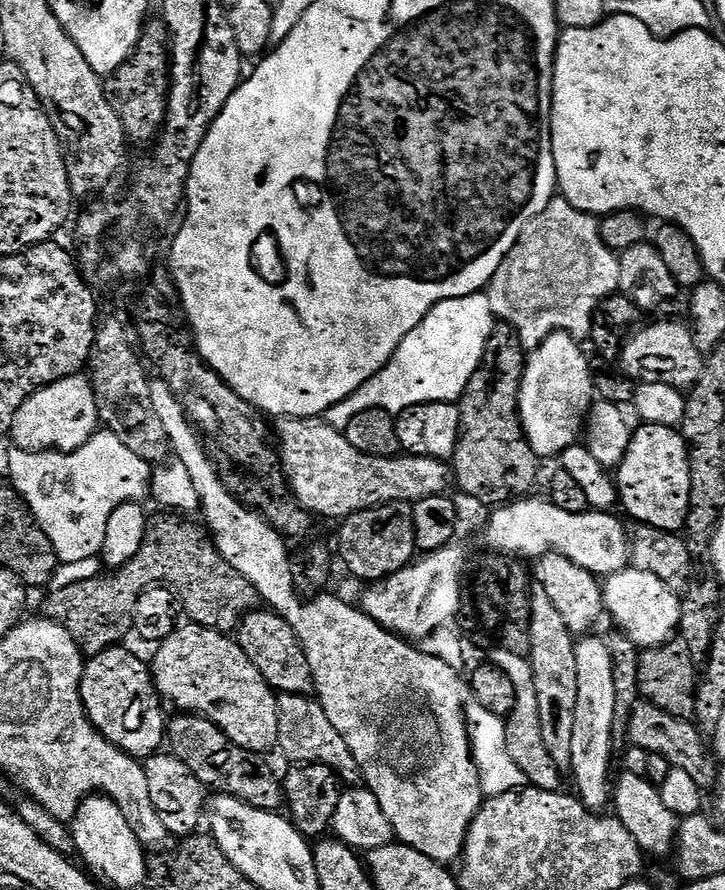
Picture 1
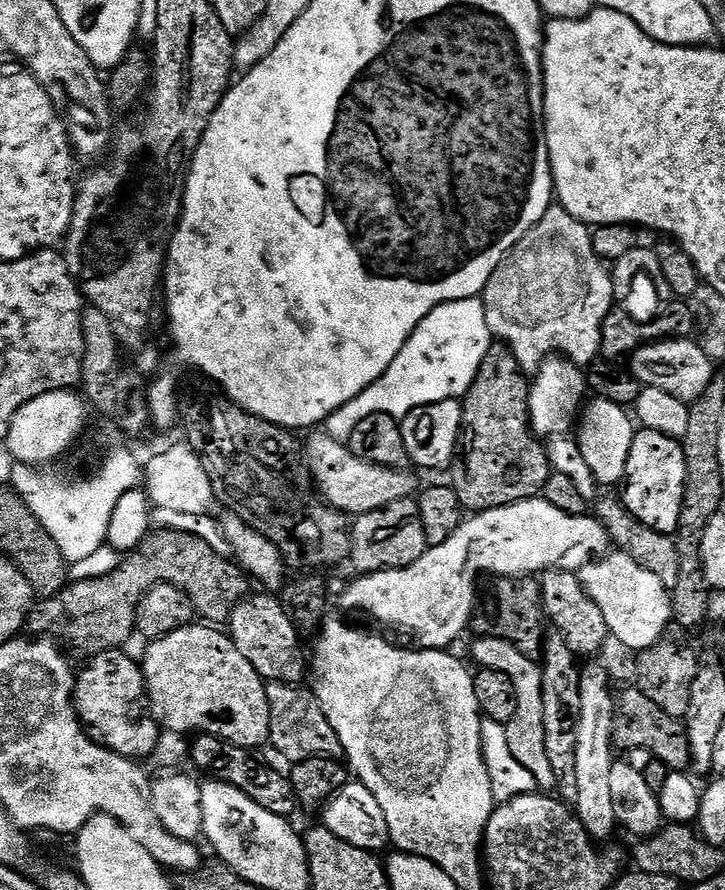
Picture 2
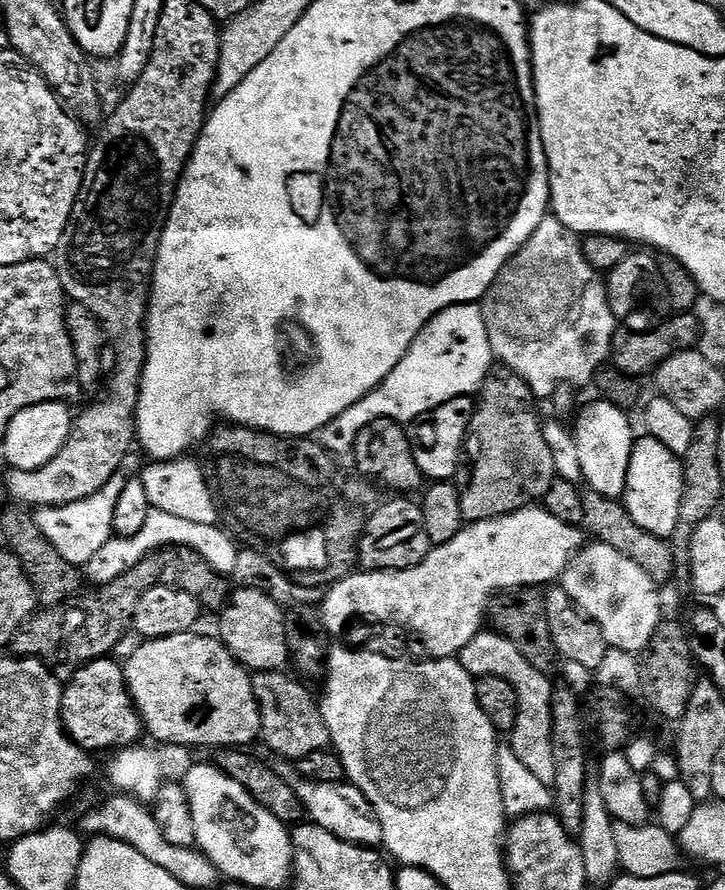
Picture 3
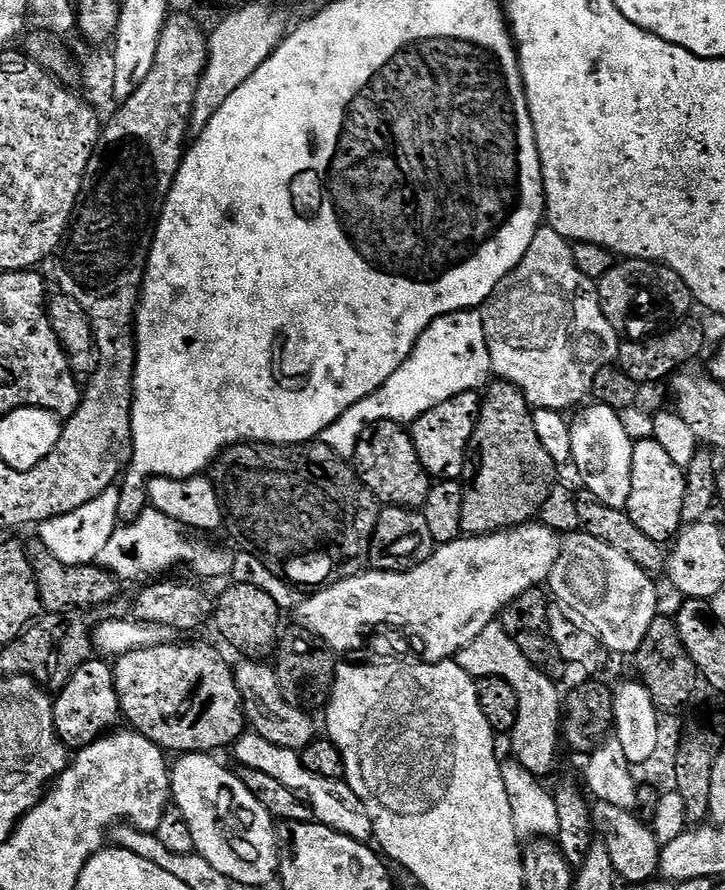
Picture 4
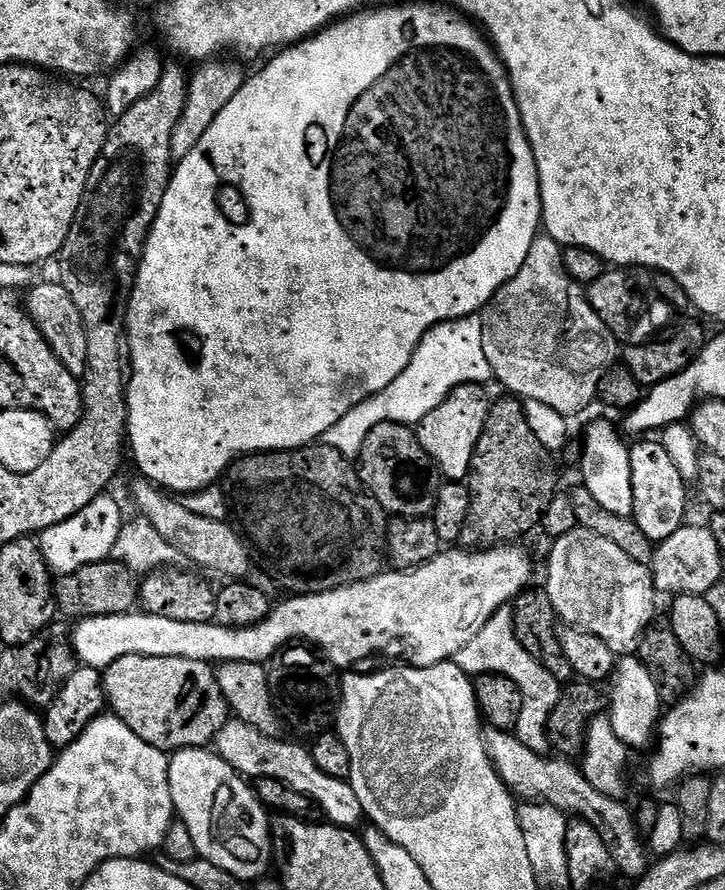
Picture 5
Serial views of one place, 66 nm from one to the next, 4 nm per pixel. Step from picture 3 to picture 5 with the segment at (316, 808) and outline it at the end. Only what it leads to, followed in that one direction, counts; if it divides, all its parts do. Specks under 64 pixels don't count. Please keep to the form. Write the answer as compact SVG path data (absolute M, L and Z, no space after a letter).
M229 719L227 724L217 734L214 741L214 751L223 758L241 777L259 778L262 780L277 780L289 784L294 790L306 794L316 801L327 823L337 828L355 829L359 820L365 819L362 802L358 802L358 794L354 794L348 780L330 778L330 774L322 774L318 766L314 766L311 751L300 744L291 744L285 738L267 736L250 726L244 720Z

